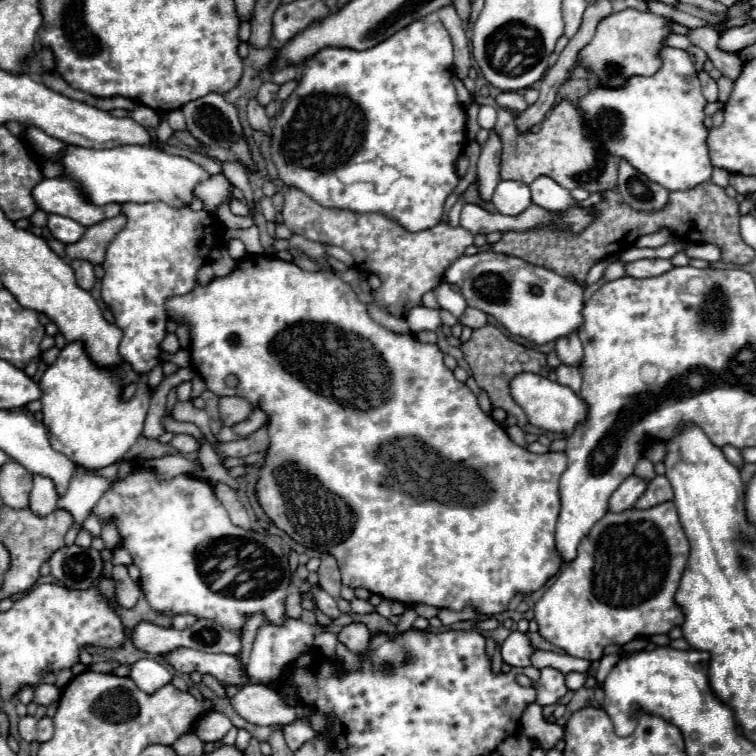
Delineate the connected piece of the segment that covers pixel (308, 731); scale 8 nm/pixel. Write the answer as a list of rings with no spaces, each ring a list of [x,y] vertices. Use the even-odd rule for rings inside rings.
[[[296,721],[294,725],[282,727],[282,733],[284,733],[284,739],[292,751],[296,751],[300,745],[304,745],[306,741],[316,737],[316,731],[304,721]]]

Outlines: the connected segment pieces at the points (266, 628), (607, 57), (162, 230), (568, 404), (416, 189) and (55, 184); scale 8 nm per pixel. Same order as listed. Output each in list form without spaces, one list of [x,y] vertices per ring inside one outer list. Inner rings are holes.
[[[286,619],[284,625],[264,623],[264,625],[258,629],[258,633],[256,633],[254,647],[252,647],[248,665],[246,665],[250,683],[270,685],[270,683],[278,681],[302,653],[312,651],[312,647],[314,647],[314,637],[316,637],[320,631],[340,633],[340,631],[342,631],[342,625],[334,625],[334,623],[330,623],[330,625],[318,625],[318,623],[308,625],[308,623],[300,621],[300,619]]]
[[[624,9],[604,17],[594,39],[580,51],[578,65],[590,71],[590,87],[624,87],[624,83],[634,75],[654,75],[662,67],[660,51],[664,49],[664,39],[672,33],[668,19],[650,11]]]
[[[161,201],[125,203],[122,213],[128,223],[106,251],[102,265],[106,271],[102,277],[102,299],[112,309],[116,325],[124,331],[120,343],[122,357],[134,371],[148,373],[158,363],[158,345],[166,335],[168,313],[164,301],[194,289],[196,271],[206,263],[214,245],[214,219],[208,211],[168,207]]]
[[[532,373],[514,375],[512,383],[510,383],[510,391],[512,391],[512,399],[524,409],[528,421],[540,429],[568,435],[574,431],[576,423],[584,421],[584,417],[586,417],[586,403],[570,387],[550,381],[548,377],[532,375]]]
[[[438,19],[428,21],[428,23],[416,21],[368,51],[328,47],[328,49],[322,49],[320,53],[316,53],[312,59],[308,59],[304,65],[302,81],[298,83],[294,93],[284,101],[282,113],[278,113],[274,117],[274,123],[272,123],[272,161],[278,169],[280,179],[286,185],[302,189],[306,195],[310,195],[316,203],[320,203],[324,207],[350,209],[356,213],[382,213],[388,219],[394,219],[396,223],[400,223],[408,231],[424,231],[424,229],[430,229],[440,223],[444,201],[458,185],[456,159],[460,157],[460,153],[466,145],[464,129],[466,129],[466,111],[462,109],[462,105],[456,99],[456,87],[454,87],[454,75],[452,75],[450,35]]]
[[[60,177],[42,179],[32,189],[32,199],[38,205],[38,209],[42,209],[44,213],[56,213],[56,215],[70,217],[84,227],[96,225],[96,223],[116,217],[120,213],[118,203],[108,203],[102,207],[92,205],[90,201],[86,201],[80,195],[78,185],[64,177],[62,179]]]

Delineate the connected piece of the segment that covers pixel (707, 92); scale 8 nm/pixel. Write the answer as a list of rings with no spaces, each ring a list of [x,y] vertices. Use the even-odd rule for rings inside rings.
[[[702,71],[698,77],[700,77],[700,83],[702,83],[702,93],[704,93],[704,97],[706,97],[708,101],[718,101],[716,81],[714,81],[706,71]]]

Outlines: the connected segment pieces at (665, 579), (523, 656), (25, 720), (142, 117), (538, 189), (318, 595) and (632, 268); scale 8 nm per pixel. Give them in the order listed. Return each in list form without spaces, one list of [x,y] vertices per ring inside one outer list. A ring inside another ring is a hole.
[[[666,501],[666,503],[660,503],[652,509],[628,509],[628,511],[622,511],[622,513],[606,513],[594,527],[592,531],[582,539],[580,547],[578,547],[578,555],[574,561],[566,563],[562,567],[562,571],[558,573],[554,585],[550,589],[546,589],[546,593],[542,595],[542,599],[536,603],[534,607],[534,619],[538,623],[538,633],[550,641],[552,645],[560,647],[562,651],[566,651],[568,655],[572,657],[578,657],[578,659],[588,659],[588,661],[598,661],[602,657],[602,651],[606,645],[624,645],[636,637],[652,637],[652,635],[660,635],[660,633],[668,633],[672,627],[678,627],[684,623],[684,615],[680,611],[680,607],[676,605],[674,601],[674,595],[676,595],[676,589],[680,585],[680,577],[684,573],[684,567],[686,567],[686,561],[688,561],[688,555],[690,555],[690,545],[688,545],[688,539],[686,539],[686,533],[680,525],[680,519],[678,519],[678,513],[676,513],[676,507],[672,501]]]
[[[514,631],[508,635],[504,645],[500,647],[502,661],[508,663],[510,667],[528,667],[530,665],[530,655],[532,655],[532,645],[528,637],[520,631]]]
[[[26,715],[26,717],[22,717],[20,719],[20,723],[18,723],[18,729],[20,729],[20,737],[24,739],[24,741],[36,741],[36,723],[38,723],[38,719],[36,717],[30,717],[30,715]]]
[[[136,105],[134,111],[132,111],[132,119],[138,121],[140,125],[148,127],[148,129],[156,129],[158,127],[158,113],[150,107],[144,107],[144,105]]]
[[[538,177],[530,185],[530,191],[532,191],[532,203],[536,203],[538,207],[544,207],[548,211],[568,211],[568,207],[572,207],[572,203],[580,203],[580,207],[586,207],[586,205],[590,207],[600,201],[600,193],[594,193],[586,201],[576,201],[568,189],[560,187],[550,177]]]
[[[312,587],[312,595],[320,607],[320,611],[330,617],[330,619],[338,619],[340,617],[340,609],[336,607],[336,599],[332,599],[324,589],[320,587]]]
[[[640,259],[626,265],[626,273],[630,277],[658,277],[672,269],[672,261],[666,259]]]

